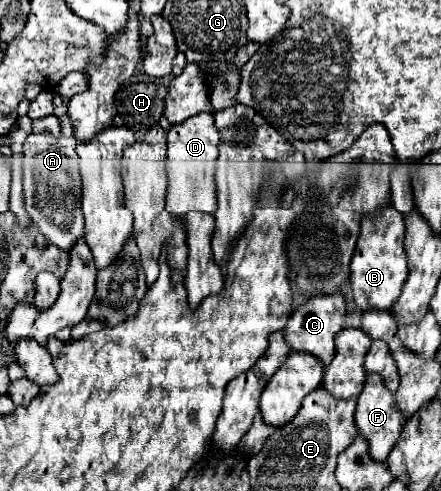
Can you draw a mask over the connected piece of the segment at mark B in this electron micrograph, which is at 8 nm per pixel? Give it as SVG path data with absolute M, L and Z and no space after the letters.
M384 206L372 216L362 218L356 252L350 264L350 282L354 302L360 310L390 310L398 300L408 278L408 262L404 252L404 218L392 206Z

